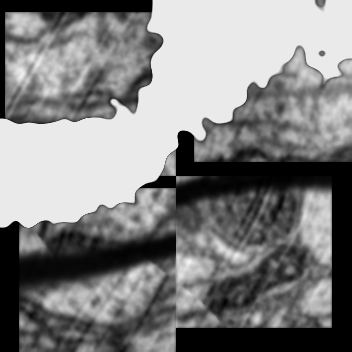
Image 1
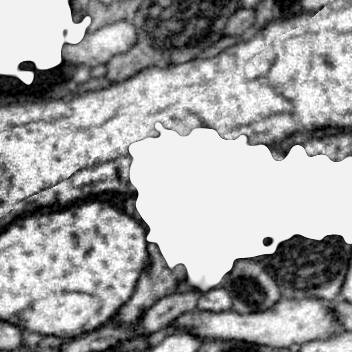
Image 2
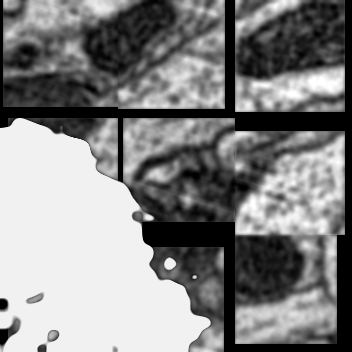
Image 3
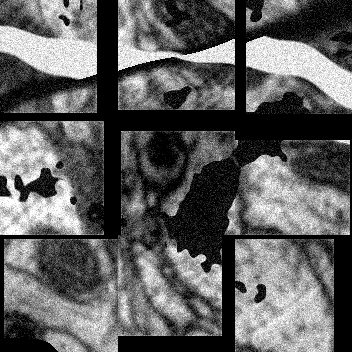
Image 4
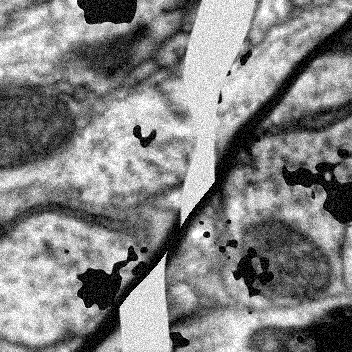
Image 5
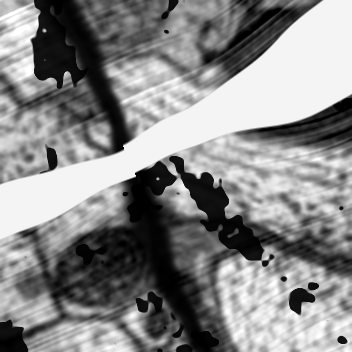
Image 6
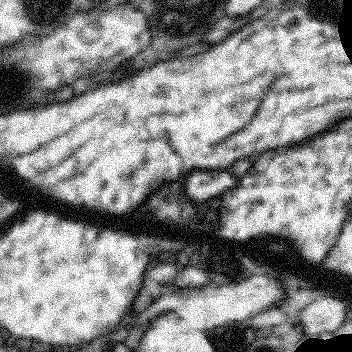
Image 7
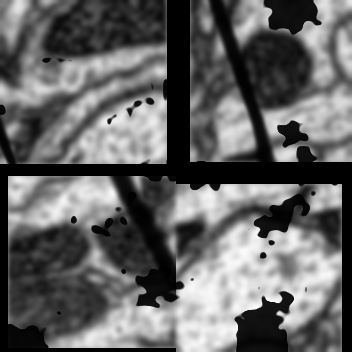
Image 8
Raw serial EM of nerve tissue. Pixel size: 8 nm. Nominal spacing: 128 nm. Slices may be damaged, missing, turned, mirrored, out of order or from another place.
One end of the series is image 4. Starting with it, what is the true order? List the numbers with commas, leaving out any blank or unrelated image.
4, 8, 3, 5, 1, 7, 2, 6

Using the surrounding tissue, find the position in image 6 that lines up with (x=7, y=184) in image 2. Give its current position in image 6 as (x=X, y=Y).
(x=314, y=211)

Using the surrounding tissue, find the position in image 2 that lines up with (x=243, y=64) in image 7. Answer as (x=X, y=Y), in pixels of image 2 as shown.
(x=279, y=47)

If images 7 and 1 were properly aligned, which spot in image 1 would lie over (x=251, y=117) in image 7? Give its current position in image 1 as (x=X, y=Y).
(x=278, y=117)

